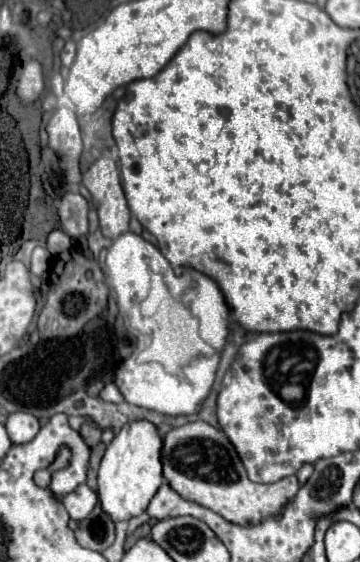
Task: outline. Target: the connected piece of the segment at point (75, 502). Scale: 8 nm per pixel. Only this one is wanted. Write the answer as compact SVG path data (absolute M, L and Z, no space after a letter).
M80 484L74 492L66 494L61 500L64 506L66 506L70 518L76 520L76 522L84 520L94 510L94 506L98 504L96 492L90 490L86 484Z

